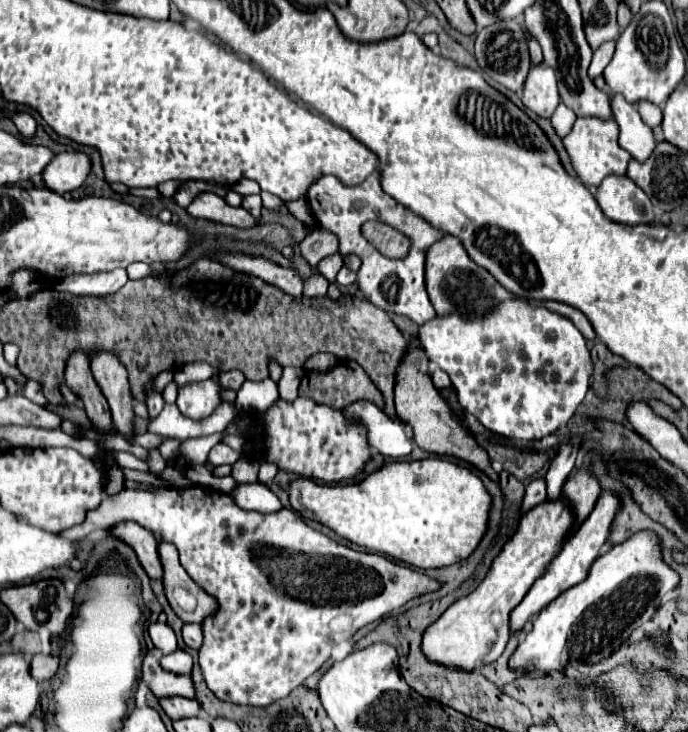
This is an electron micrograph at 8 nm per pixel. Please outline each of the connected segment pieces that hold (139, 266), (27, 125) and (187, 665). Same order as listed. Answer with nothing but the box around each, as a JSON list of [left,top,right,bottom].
[[126,263,160,281],[10,113,36,139],[160,649,192,675]]

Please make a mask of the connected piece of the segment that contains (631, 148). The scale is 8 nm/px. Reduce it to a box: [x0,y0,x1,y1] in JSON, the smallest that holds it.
[612,97,658,163]

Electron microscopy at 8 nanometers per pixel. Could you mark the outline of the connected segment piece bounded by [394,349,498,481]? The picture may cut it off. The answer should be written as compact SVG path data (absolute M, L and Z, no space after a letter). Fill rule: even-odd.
M408 349L396 369L394 405L396 405L396 417L412 429L412 435L414 435L414 441L418 447L422 447L428 453L452 455L462 461L468 461L474 467L478 467L480 471L484 471L490 479L498 481L498 473L490 467L488 453L476 443L476 437L470 433L470 429L464 423L460 423L456 417L452 417L452 409L450 409L448 401L432 385L428 357L416 355L416 349Z

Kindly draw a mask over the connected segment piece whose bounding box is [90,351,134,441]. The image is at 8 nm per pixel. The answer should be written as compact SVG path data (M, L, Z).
M98 351L90 357L92 373L96 383L100 385L106 401L110 403L114 427L128 441L134 437L134 409L132 409L132 393L128 383L128 371L118 361L114 353Z

